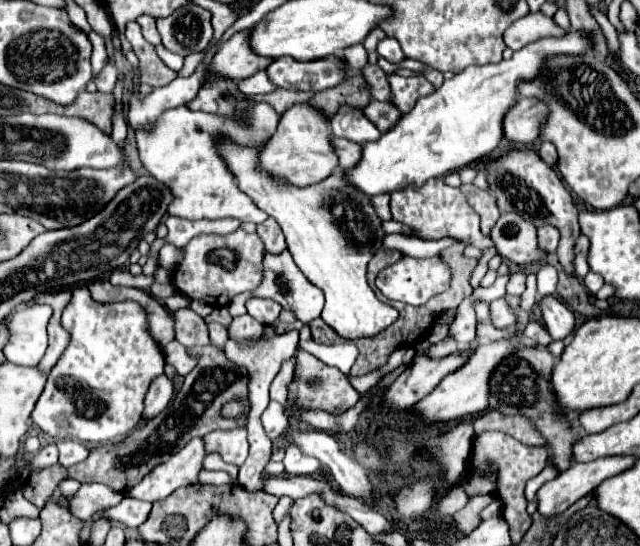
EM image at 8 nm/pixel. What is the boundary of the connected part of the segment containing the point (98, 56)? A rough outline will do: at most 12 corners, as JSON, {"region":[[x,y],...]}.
{"region":[[91,31],[93,43],[93,75],[103,69],[107,61],[105,41],[99,33]]}

